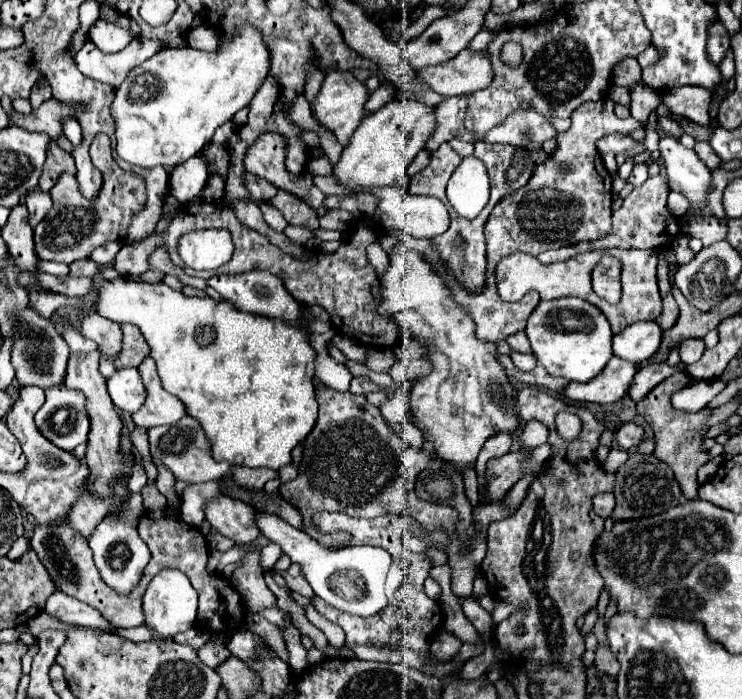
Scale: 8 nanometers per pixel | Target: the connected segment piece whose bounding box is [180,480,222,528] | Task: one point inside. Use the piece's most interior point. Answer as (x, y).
(195, 496)

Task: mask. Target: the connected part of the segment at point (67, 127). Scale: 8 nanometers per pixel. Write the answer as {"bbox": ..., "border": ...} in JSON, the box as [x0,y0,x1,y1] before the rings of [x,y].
{"bbox":[62,118,82,146],"border":[[[64,118],[64,120],[62,120],[62,128],[64,128],[66,138],[68,138],[74,146],[78,146],[78,144],[82,142],[82,130],[80,130],[80,124],[78,124],[76,120]]]}

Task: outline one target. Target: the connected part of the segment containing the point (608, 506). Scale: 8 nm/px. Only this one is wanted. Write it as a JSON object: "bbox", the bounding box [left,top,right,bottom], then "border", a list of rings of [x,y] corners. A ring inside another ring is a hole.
{"bbox":[594,494,616,518],"border":[[[600,494],[600,496],[596,496],[594,498],[594,512],[600,516],[600,518],[610,518],[610,514],[612,514],[612,510],[614,510],[614,504],[616,504],[616,500],[614,500],[614,496],[612,494]]]}

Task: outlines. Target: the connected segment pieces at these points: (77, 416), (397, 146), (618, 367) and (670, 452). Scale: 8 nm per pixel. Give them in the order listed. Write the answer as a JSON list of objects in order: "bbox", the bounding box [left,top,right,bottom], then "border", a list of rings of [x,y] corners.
[{"bbox":[34,388,90,452],"border":[[[52,388],[46,392],[46,402],[34,416],[42,436],[54,446],[72,452],[86,442],[90,418],[86,412],[86,398],[70,388]]]},{"bbox":[332,98,434,194],"border":[[[406,98],[388,102],[378,112],[368,114],[362,124],[358,124],[350,144],[342,150],[340,160],[332,168],[332,174],[340,186],[354,194],[378,186],[394,186],[406,176],[408,164],[424,148],[434,126],[434,108]]]},{"bbox":[564,358,636,404],"border":[[[612,358],[606,368],[594,376],[590,382],[570,382],[564,388],[564,396],[574,402],[594,402],[594,404],[614,404],[626,396],[628,386],[636,374],[636,366],[622,358]]]},{"bbox":[636,372,710,500],"border":[[[674,372],[672,376],[668,376],[666,380],[662,380],[656,388],[652,388],[646,398],[642,398],[636,408],[638,408],[638,414],[644,416],[644,420],[652,426],[652,430],[656,432],[656,456],[658,460],[666,462],[672,470],[674,470],[674,476],[682,488],[682,494],[688,498],[688,500],[694,500],[698,496],[698,480],[696,480],[696,472],[702,464],[706,464],[710,460],[708,452],[702,452],[700,446],[702,446],[702,436],[704,436],[704,422],[708,420],[710,416],[710,410],[700,410],[700,412],[680,412],[680,410],[674,410],[672,404],[670,404],[670,396],[678,390],[682,390],[684,386],[690,384],[690,376],[686,372]]]}]

